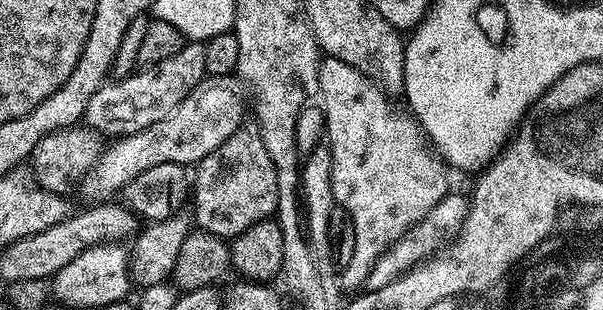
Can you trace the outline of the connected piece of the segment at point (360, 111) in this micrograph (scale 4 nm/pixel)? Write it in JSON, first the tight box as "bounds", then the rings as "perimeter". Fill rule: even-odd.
{"bounds":[319,57,449,288],"perimeter":[[[327,57],[319,64],[319,97],[321,100],[321,119],[327,123],[327,147],[331,150],[331,197],[351,218],[353,225],[353,257],[349,265],[342,268],[341,283],[344,288],[362,288],[375,262],[377,262],[437,201],[449,193],[447,187],[446,162],[433,150],[432,144],[415,116],[402,106],[391,108],[388,92],[365,73],[345,65],[345,61]]]}

